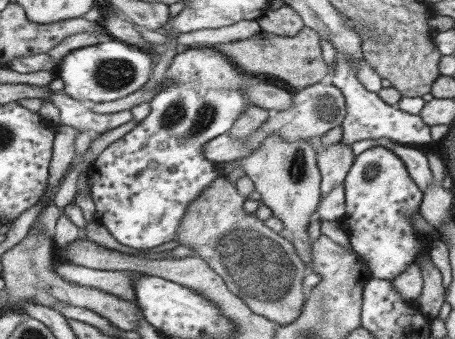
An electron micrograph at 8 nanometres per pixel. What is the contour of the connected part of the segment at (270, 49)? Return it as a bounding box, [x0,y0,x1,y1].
[214,27,329,89]

